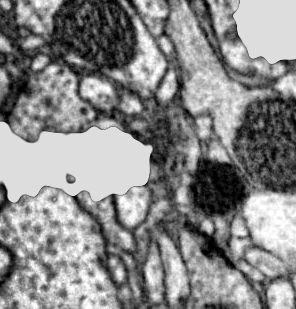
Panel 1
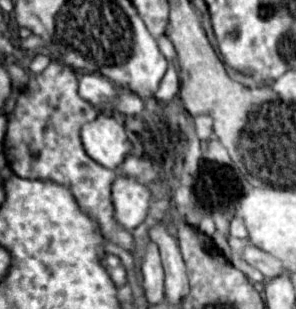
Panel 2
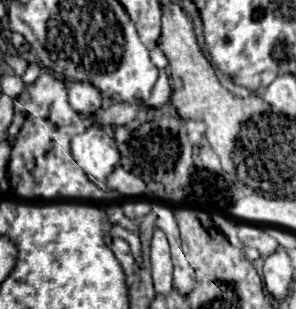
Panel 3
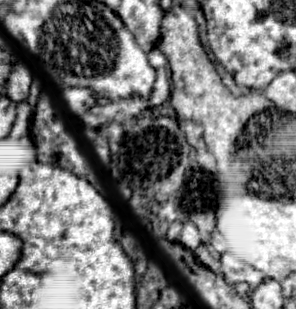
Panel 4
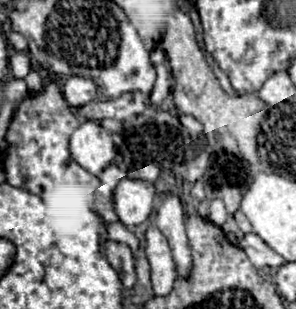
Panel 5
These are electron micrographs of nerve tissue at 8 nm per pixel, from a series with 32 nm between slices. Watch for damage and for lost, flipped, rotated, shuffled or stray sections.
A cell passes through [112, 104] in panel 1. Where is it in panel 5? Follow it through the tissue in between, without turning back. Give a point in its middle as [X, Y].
[78, 91]

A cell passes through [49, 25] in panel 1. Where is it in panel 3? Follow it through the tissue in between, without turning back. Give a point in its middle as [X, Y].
[78, 32]

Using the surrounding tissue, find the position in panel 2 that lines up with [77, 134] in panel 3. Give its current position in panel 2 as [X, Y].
[86, 122]

